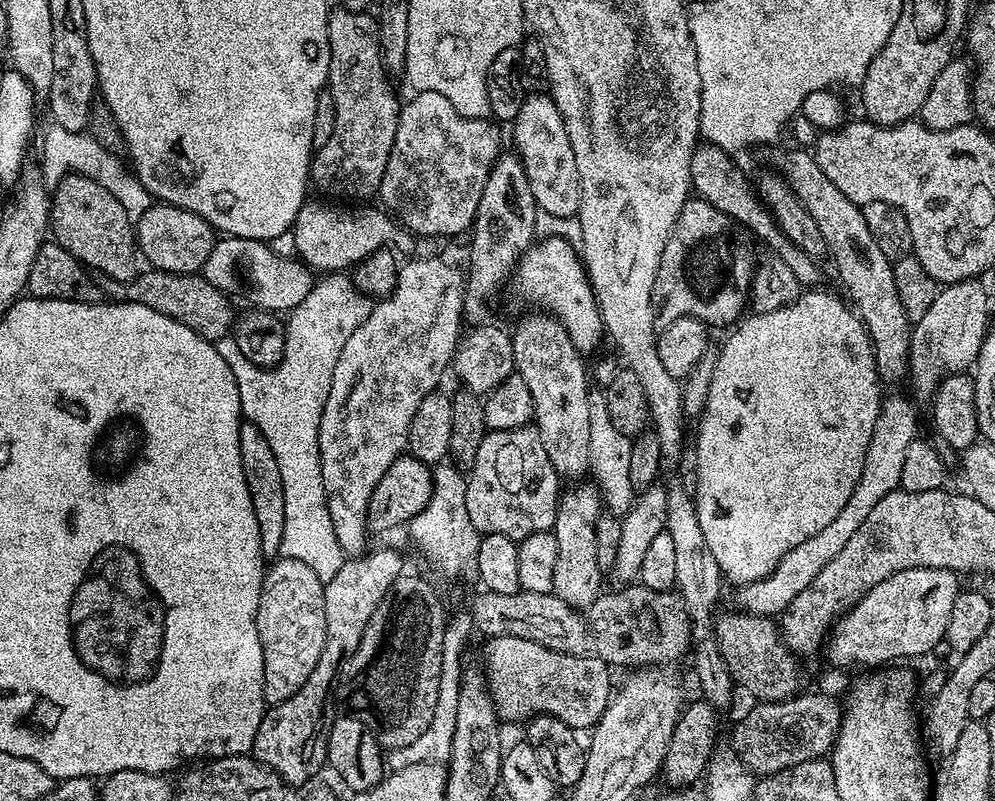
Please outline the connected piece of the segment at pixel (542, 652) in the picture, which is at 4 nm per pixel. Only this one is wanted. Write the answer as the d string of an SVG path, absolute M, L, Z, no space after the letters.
M494 636L485 644L482 675L501 721L553 716L577 730L591 730L600 723L614 695L613 669L602 658L562 654L526 638Z

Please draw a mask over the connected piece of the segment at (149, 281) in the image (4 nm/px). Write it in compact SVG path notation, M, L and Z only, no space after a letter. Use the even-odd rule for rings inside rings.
M141 271L133 280L125 284L117 280L108 280L107 295L120 302L150 306L150 310L158 310L158 314L166 314L166 318L174 318L174 322L182 322L182 326L190 326L190 330L194 330L194 334L198 334L202 340L213 342L222 340L233 331L233 301L227 292L210 286L210 282L206 282L203 275L147 271Z

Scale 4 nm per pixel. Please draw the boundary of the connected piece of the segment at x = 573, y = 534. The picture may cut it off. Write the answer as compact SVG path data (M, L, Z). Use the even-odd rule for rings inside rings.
M576 482L573 488L565 487L563 489L560 503L556 506L556 526L555 534L558 542L558 559L554 565L554 586L551 592L558 598L562 598L562 602L566 602L566 606L574 609L588 608L602 594L600 588L600 579L602 573L598 566L598 553L594 547L594 526L598 518L602 515L602 501L600 499L600 489L595 483L580 484L584 482Z

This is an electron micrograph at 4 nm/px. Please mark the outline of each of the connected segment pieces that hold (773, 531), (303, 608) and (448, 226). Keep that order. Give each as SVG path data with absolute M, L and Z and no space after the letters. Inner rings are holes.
M804 290L801 291L800 295L792 303L786 304L782 308L776 308L773 312L756 312L755 314L745 315L735 325L734 330L732 330L736 332L730 333L728 341L721 346L720 352L717 351L715 353L716 365L712 371L712 381L708 387L706 406L698 417L700 425L696 428L696 490L694 489L694 501L697 508L698 523L702 528L702 535L706 538L706 544L710 548L710 553L714 554L714 559L718 562L720 574L725 581L730 582L730 580L733 580L736 586L743 586L755 580L766 578L775 570L778 562L782 562L782 558L786 554L790 554L790 550L794 550L794 546L806 542L806 538L814 538L814 534L818 534L818 530L823 530L829 522L834 522L834 518L838 518L838 510L842 510L846 506L846 502L850 502L850 494L854 494L854 486L858 486L858 482L862 478L862 466L866 462L866 450L870 446L870 434L874 434L874 422L880 413L880 405L882 403L880 388L882 389L882 381L880 375L876 372L876 355L872 349L872 339L868 336L868 329L860 321L860 317L856 315L855 311L839 295L836 297L832 292L820 291Z
M284 556L276 558L267 565L264 581L260 587L258 598L258 614L256 625L258 626L258 638L262 642L262 658L264 659L264 703L271 706L286 702L310 678L310 670L318 666L318 658L322 658L322 646L326 646L326 598L324 597L324 585L306 566L306 562L298 562L294 558Z
M416 92L413 97L400 110L379 203L416 236L467 233L475 222L488 172L502 151L499 127L488 118L471 120L458 114L450 98L437 92Z

